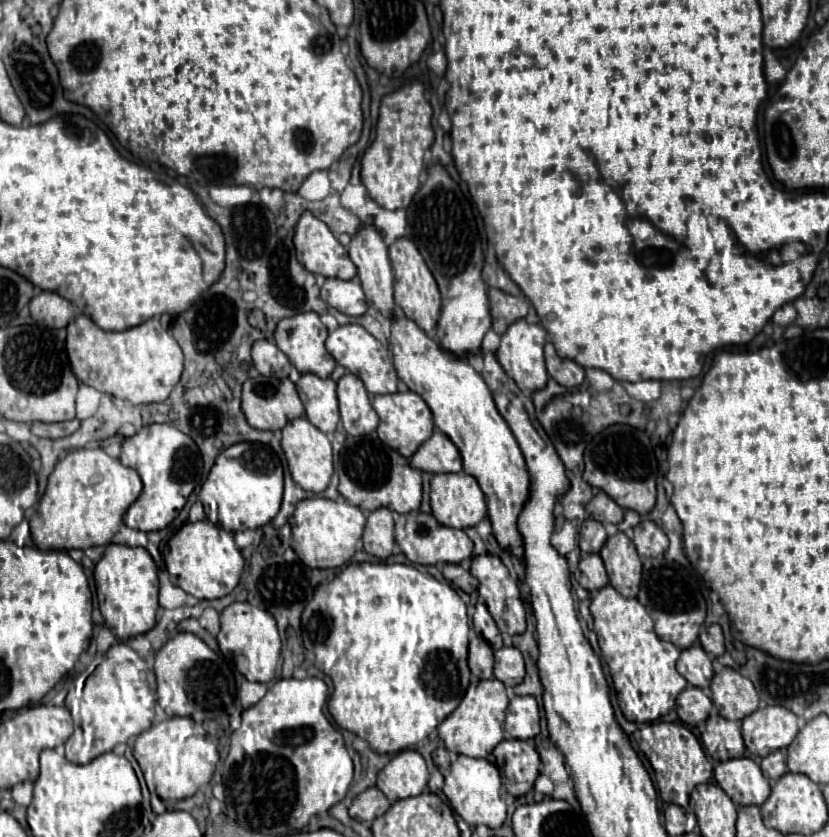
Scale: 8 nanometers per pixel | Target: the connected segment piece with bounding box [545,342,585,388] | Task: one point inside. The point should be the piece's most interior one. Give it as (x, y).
(566, 372)

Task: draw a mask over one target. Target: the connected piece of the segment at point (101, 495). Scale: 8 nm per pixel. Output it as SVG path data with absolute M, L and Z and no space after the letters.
M81 448L73 452L57 462L47 490L29 520L33 542L41 550L87 550L91 546L111 544L123 522L123 514L143 490L139 474L123 466L117 458L107 456L105 450Z

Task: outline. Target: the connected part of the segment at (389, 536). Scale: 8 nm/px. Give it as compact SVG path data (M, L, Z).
M377 508L367 516L363 546L365 552L377 558L387 558L393 550L393 514L387 508Z

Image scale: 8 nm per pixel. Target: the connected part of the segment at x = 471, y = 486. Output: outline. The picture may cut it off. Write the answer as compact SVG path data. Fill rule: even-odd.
M435 474L429 496L431 514L443 526L469 528L485 518L485 496L469 474Z

